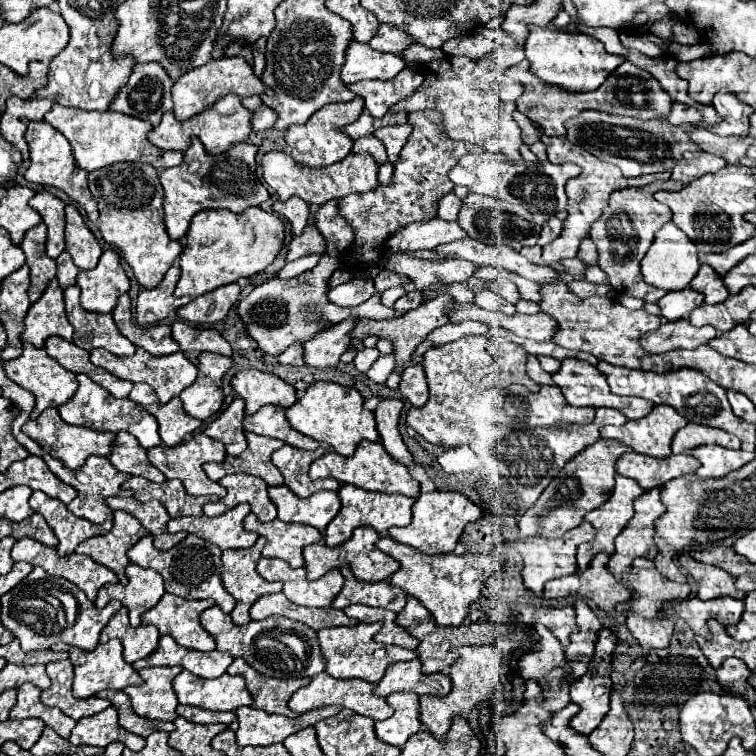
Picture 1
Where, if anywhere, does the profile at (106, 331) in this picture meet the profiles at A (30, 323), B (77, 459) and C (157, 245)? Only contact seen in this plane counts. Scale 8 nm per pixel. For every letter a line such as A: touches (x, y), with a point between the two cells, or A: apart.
A: touches (66, 314)
B: apart
C: apart

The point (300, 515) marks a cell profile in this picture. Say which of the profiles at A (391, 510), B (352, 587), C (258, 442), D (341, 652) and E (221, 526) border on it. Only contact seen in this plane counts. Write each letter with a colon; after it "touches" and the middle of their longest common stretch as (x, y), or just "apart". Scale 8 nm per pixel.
A: touches (336, 513)
B: apart
C: touches (276, 485)
D: apart
E: apart

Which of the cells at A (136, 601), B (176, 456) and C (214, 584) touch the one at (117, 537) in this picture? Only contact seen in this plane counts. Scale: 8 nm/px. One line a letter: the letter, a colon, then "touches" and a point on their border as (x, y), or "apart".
A: touches (126, 576)
B: apart
C: touches (131, 547)

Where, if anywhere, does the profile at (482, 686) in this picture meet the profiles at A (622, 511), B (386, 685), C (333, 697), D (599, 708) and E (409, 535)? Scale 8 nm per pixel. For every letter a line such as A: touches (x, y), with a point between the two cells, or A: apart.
A: apart
B: touches (440, 695)
C: apart
D: apart
E: apart

